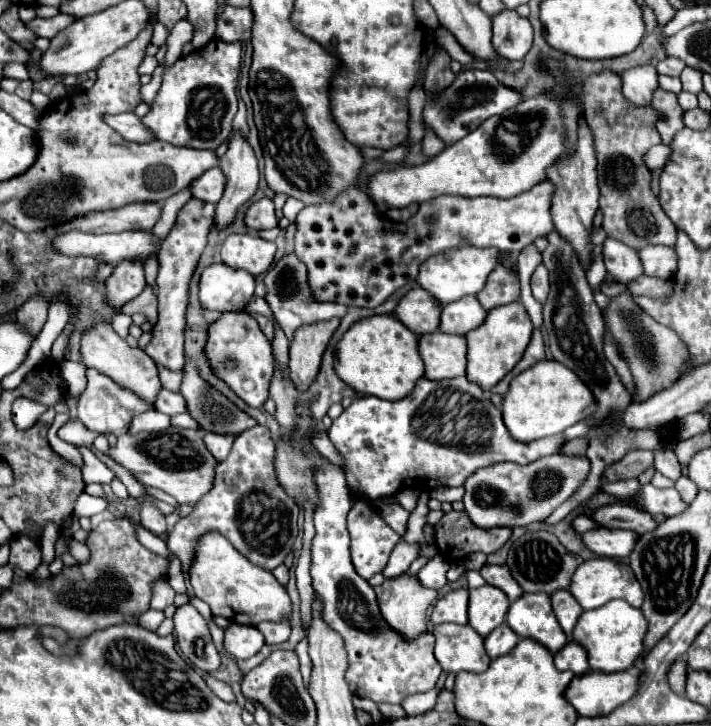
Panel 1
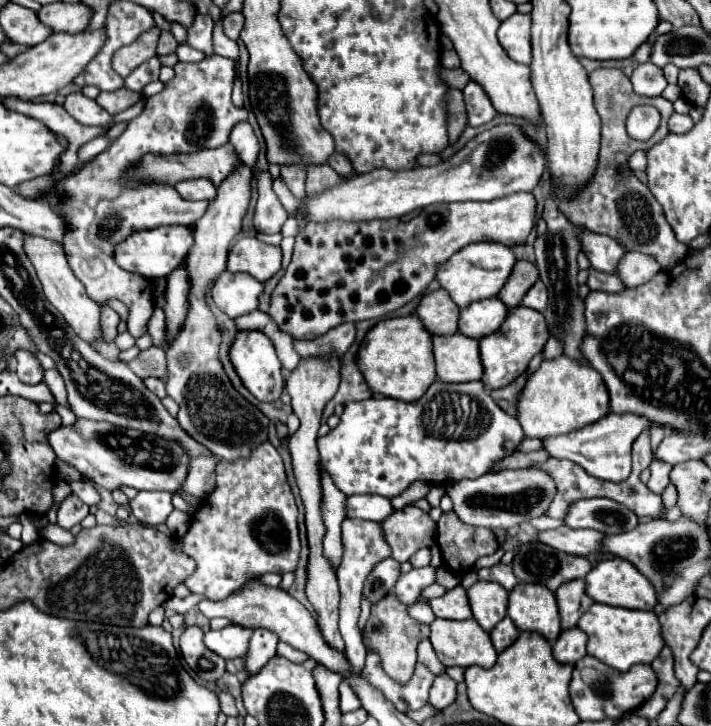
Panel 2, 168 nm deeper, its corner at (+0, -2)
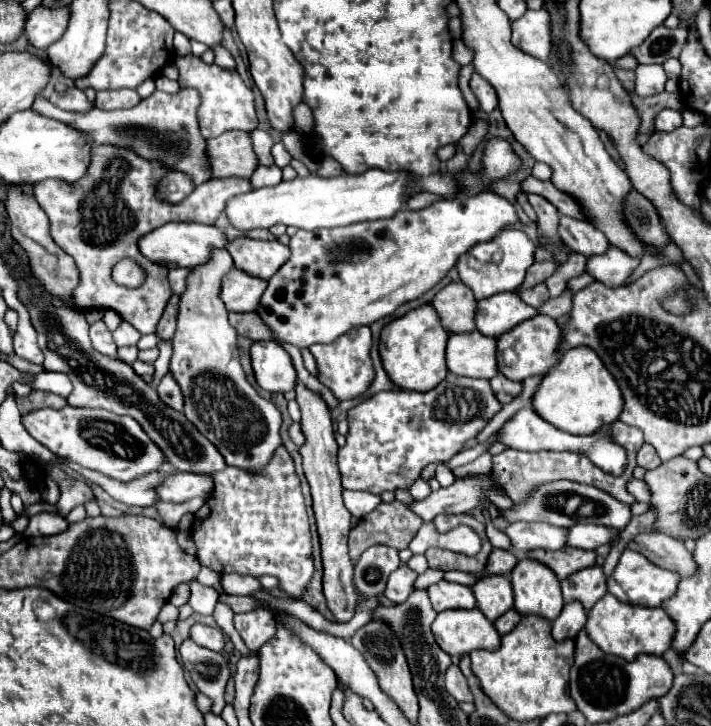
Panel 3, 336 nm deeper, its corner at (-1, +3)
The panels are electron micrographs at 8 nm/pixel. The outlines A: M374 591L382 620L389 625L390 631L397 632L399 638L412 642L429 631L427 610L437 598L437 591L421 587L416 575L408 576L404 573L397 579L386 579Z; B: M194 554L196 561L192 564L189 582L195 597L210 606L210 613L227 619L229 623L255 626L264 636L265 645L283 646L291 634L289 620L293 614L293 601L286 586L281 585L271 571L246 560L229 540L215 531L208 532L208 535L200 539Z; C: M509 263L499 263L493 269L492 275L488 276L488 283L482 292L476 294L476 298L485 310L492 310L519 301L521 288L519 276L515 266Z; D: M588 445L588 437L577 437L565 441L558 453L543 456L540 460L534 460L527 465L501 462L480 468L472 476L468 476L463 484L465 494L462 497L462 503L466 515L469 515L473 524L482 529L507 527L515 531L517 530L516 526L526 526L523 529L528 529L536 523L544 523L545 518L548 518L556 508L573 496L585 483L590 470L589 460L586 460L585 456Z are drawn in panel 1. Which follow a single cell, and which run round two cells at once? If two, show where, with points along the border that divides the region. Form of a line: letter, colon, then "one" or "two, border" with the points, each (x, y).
A: one
B: two, border (288, 623), (285, 620), (279, 622), (264, 620), (255, 626)
C: one
D: two, border (558, 453), (562, 452), (566, 455), (577, 456), (584, 455)

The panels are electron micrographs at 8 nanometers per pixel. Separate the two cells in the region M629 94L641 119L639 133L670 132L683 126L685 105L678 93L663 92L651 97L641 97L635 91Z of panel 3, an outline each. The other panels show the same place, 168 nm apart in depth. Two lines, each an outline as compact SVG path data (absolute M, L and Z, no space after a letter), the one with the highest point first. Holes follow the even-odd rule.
M629 92L632 103L637 109L638 115L641 119L641 127L639 133L648 133L654 131L654 116L663 109L674 108L679 113L685 111L685 105L678 93L658 93L658 95L651 95L651 97L641 97L637 92Z
M674 108L663 109L654 116L654 131L670 132L683 126L683 117Z

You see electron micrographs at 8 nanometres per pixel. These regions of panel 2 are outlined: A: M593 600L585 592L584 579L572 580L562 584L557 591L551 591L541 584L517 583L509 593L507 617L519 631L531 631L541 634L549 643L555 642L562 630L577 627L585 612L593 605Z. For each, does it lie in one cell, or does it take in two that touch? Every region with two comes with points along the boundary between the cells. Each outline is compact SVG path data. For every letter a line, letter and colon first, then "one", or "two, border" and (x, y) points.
A: two, border (554, 591), (559, 624), (562, 629)

